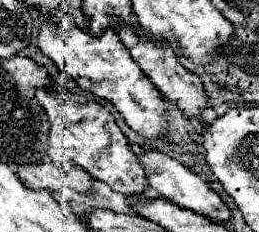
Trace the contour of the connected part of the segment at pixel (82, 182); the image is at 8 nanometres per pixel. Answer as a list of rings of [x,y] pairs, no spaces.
[[[43,161],[37,167],[23,167],[17,169],[17,175],[21,183],[33,191],[47,189],[47,191],[61,191],[61,189],[73,189],[79,193],[95,193],[91,187],[91,175],[87,175],[81,167],[75,165],[63,165],[57,167],[51,161]]]

